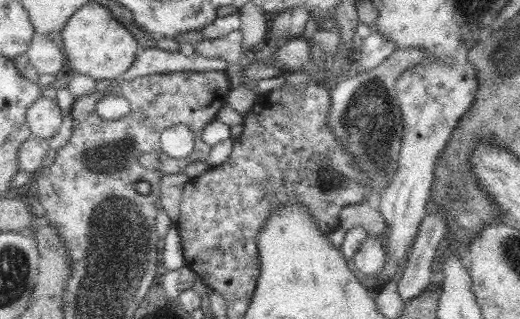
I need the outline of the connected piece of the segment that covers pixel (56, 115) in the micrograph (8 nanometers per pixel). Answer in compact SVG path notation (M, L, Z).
M41 97L39 100L35 101L28 109L28 124L33 130L32 135L46 140L53 137L59 131L60 125L62 124L62 110L63 109L58 104L57 99Z

